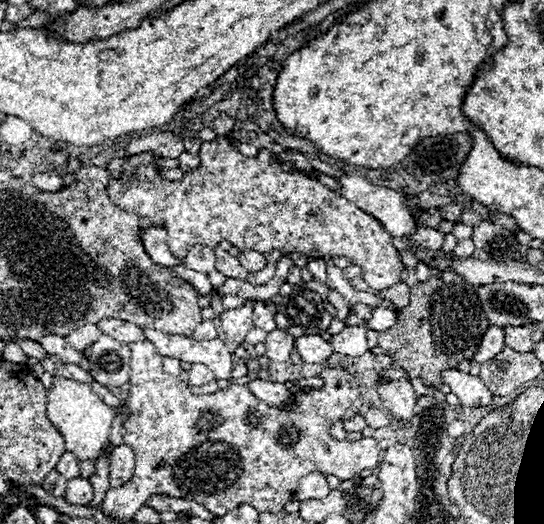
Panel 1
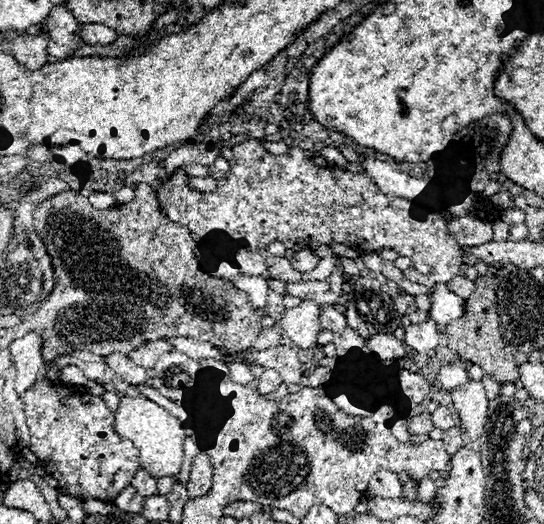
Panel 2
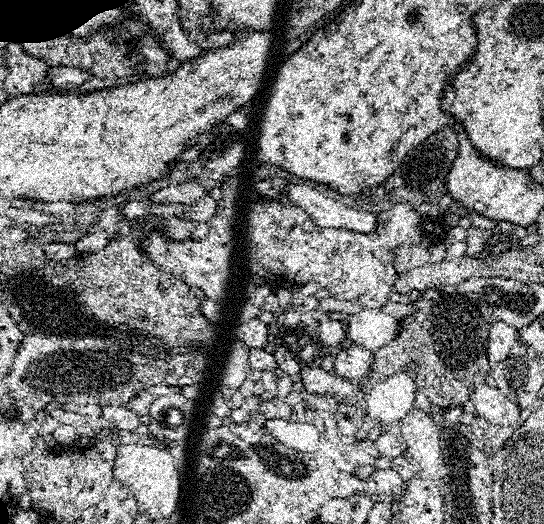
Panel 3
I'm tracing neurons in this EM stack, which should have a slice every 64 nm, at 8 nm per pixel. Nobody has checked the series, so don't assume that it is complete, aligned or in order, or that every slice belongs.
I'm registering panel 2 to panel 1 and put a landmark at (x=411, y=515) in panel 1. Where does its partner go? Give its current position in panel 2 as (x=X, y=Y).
(x=485, y=518)

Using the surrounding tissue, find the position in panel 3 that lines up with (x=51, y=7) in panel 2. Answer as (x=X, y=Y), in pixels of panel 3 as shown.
(x=6, y=49)

